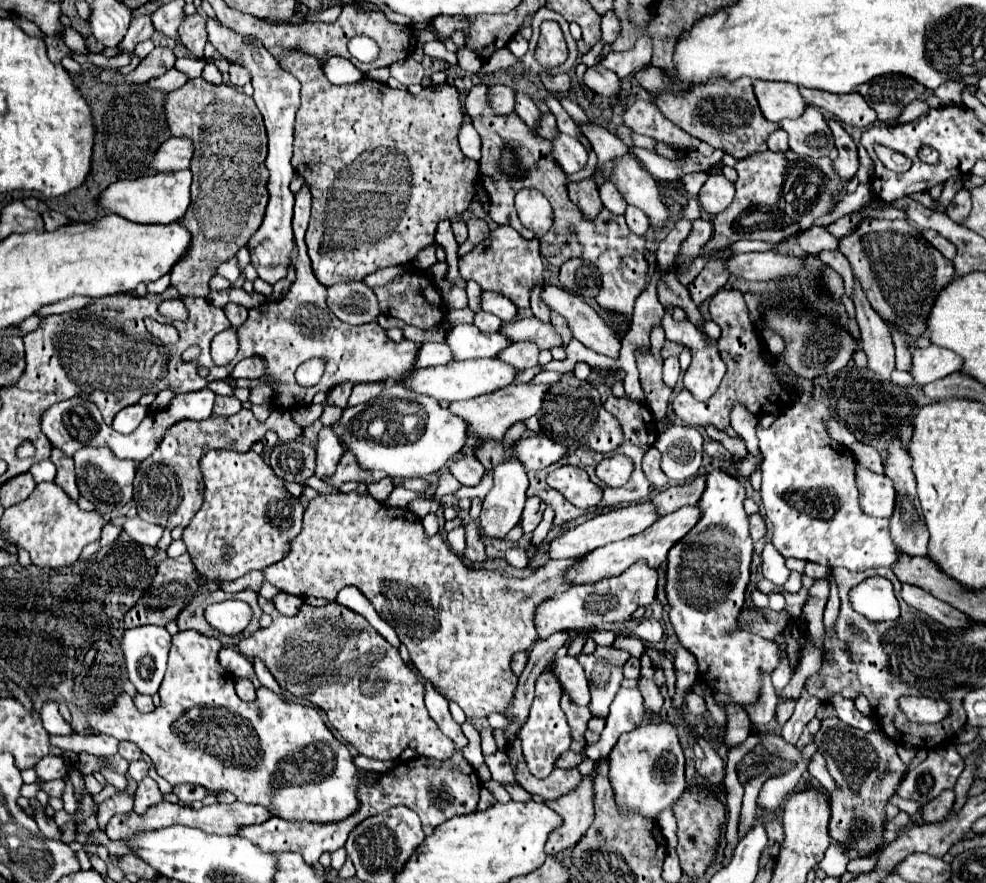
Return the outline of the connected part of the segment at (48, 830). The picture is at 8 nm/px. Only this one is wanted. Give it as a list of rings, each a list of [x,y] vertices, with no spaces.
[[[33,810],[33,818],[35,818],[35,822],[37,822],[37,826],[39,826],[39,830],[41,830],[41,834],[43,834],[45,838],[59,840],[61,832],[59,832],[57,824],[55,824],[43,810]]]

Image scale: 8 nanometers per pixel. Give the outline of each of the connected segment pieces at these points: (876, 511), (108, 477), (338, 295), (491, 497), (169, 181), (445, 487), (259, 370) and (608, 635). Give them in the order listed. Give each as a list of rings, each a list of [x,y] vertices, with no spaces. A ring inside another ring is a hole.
[[[857,464],[857,488],[861,492],[861,510],[869,516],[889,518],[895,506],[895,488],[885,474],[873,474]]]
[[[81,448],[81,452],[73,454],[75,460],[75,476],[81,496],[91,500],[97,506],[97,512],[107,514],[115,508],[121,508],[133,498],[133,478],[137,474],[137,462],[133,460],[117,460],[109,448]]]
[[[341,282],[327,290],[327,306],[333,314],[351,326],[373,322],[381,312],[377,298],[365,282]]]
[[[505,456],[503,462],[493,468],[493,488],[485,496],[483,510],[479,516],[481,530],[485,536],[489,536],[491,540],[503,540],[503,536],[519,522],[523,506],[525,506],[527,488],[529,488],[529,478],[523,464],[517,462],[515,456]]]
[[[189,170],[157,172],[151,176],[141,176],[137,180],[121,180],[121,182],[111,184],[103,192],[99,204],[105,212],[119,214],[131,222],[171,224],[171,222],[179,222],[181,216],[185,216],[185,212],[189,208],[189,202],[191,202],[189,186],[191,186],[191,172]]]
[[[443,470],[443,474],[439,476],[439,488],[443,492],[437,492],[437,496],[445,496],[445,494],[453,494],[461,484],[453,478],[453,474],[449,474],[447,470]]]
[[[245,358],[241,360],[233,372],[231,372],[231,378],[233,380],[239,380],[239,378],[245,378],[245,380],[255,380],[255,378],[261,378],[265,372],[265,366],[263,366],[263,360],[261,358]]]
[[[591,630],[587,632],[587,639],[592,638],[597,644],[611,644],[615,640],[615,634],[613,632],[607,632],[607,630]]]

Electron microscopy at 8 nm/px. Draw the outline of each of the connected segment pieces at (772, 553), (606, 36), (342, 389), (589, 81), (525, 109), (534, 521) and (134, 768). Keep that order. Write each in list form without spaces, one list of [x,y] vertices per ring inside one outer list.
[[[771,542],[767,543],[762,551],[762,564],[763,576],[779,586],[783,586],[791,574],[791,570],[785,566],[783,556],[775,549]]]
[[[607,12],[607,14],[603,16],[603,24],[601,24],[601,40],[599,40],[599,44],[601,44],[601,46],[611,44],[617,36],[619,36],[619,20],[615,18],[613,12]]]
[[[337,386],[337,388],[333,388],[333,390],[329,392],[329,396],[327,396],[327,404],[329,404],[329,406],[345,408],[349,396],[351,396],[351,386]]]
[[[601,64],[589,66],[583,76],[583,82],[587,88],[591,88],[595,94],[603,98],[615,98],[621,90],[621,80],[617,78],[617,74],[603,68]]]
[[[515,92],[515,114],[531,128],[535,130],[535,124],[539,122],[539,108],[533,104],[533,100],[527,96],[527,94],[521,94],[521,92]]]
[[[529,498],[527,500],[527,508],[525,508],[523,518],[521,518],[521,526],[523,526],[525,534],[531,534],[539,526],[539,522],[543,518],[543,510],[545,510],[543,500],[539,500],[539,498]]]
[[[137,760],[137,762],[131,762],[131,764],[129,764],[129,774],[131,774],[137,782],[141,782],[141,780],[147,776],[149,768],[151,768],[151,766],[149,766],[145,760]]]

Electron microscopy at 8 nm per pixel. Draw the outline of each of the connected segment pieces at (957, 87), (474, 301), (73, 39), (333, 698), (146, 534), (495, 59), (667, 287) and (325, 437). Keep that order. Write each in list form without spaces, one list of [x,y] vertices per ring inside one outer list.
[[[945,82],[945,84],[941,84],[937,90],[933,90],[933,94],[937,96],[937,98],[941,98],[941,102],[945,104],[945,106],[959,106],[959,104],[963,104],[961,102],[961,90],[963,90],[965,86],[963,84],[959,84],[959,82]]]
[[[467,282],[467,298],[469,298],[469,308],[476,312],[481,309],[481,288],[475,282]]]
[[[61,28],[61,38],[63,38],[63,42],[65,42],[71,50],[75,50],[75,52],[87,52],[85,40],[83,40],[73,28]]]
[[[263,600],[263,612],[273,618],[273,624],[263,630],[259,628],[257,632],[253,632],[253,636],[241,640],[241,644],[237,644],[239,652],[247,658],[259,656],[283,690],[297,698],[305,698],[325,710],[333,728],[343,736],[345,742],[357,748],[359,754],[375,760],[395,760],[411,740],[417,742],[417,754],[421,756],[445,760],[453,754],[453,742],[445,734],[441,734],[437,724],[427,714],[423,702],[425,686],[403,664],[399,650],[393,648],[361,614],[333,602],[321,608],[303,604],[297,616],[287,618],[279,614],[271,604],[267,604],[267,600]]]
[[[139,516],[137,518],[125,518],[125,524],[123,524],[123,530],[139,544],[147,544],[147,546],[157,546],[161,534],[163,534],[163,528],[161,526],[155,526],[155,524],[149,524],[145,520],[141,520]]]
[[[501,48],[497,54],[493,54],[489,60],[485,60],[480,69],[480,73],[489,74],[499,70],[507,70],[515,64],[515,56],[507,50],[507,48]]]
[[[675,272],[665,274],[665,276],[661,278],[657,290],[659,290],[659,302],[661,302],[663,306],[665,306],[665,304],[673,304],[673,306],[683,308],[683,310],[689,314],[689,320],[693,322],[693,326],[703,332],[705,318],[701,316],[697,304],[693,304],[691,296],[689,296],[689,290],[677,282]]]
[[[321,428],[319,432],[319,444],[317,444],[317,470],[315,476],[323,478],[335,472],[337,462],[341,460],[341,444],[331,428]]]

